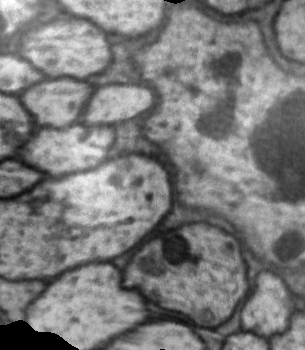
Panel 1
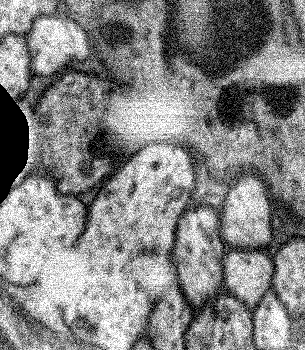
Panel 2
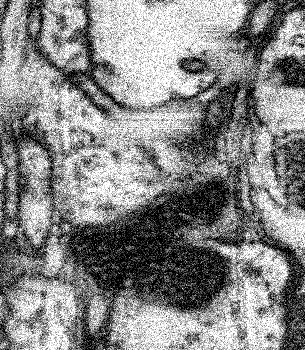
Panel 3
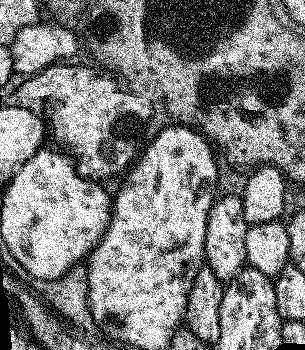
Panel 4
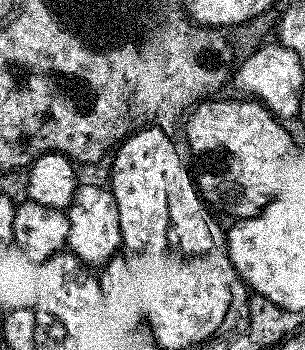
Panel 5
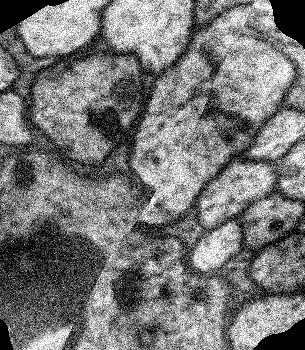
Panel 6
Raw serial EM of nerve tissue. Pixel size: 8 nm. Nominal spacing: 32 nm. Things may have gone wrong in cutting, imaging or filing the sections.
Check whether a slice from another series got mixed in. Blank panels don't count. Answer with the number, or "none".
3

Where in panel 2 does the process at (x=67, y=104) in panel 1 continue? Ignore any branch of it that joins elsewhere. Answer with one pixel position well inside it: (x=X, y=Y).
(x=249, y=271)

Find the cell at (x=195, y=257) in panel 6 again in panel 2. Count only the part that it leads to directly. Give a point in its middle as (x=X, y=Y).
(x=247, y=225)

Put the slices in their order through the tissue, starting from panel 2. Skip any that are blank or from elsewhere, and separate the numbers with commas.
2, 4, 1, 5, 6

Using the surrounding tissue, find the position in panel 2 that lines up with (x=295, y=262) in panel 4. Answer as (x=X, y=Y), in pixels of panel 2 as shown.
(x=277, y=291)

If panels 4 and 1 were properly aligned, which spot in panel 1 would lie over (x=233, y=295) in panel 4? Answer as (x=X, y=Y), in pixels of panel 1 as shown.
(x=4, y=144)

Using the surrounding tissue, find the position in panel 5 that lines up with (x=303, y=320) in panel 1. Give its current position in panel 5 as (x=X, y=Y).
(x=286, y=34)

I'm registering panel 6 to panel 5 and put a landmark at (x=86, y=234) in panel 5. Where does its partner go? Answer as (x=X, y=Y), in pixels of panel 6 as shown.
(x=252, y=188)

